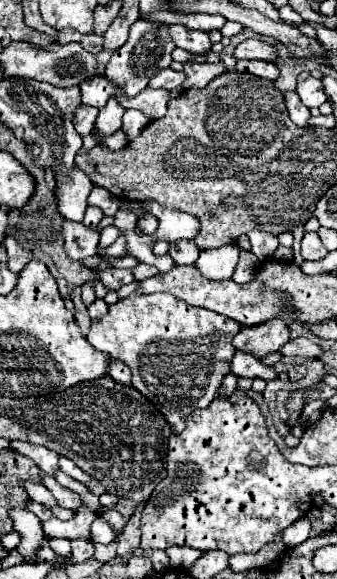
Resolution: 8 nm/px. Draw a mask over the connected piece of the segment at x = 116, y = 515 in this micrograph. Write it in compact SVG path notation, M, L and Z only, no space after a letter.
M102 508L102 512L100 512L98 516L102 516L116 532L122 532L124 526L126 526L126 522L128 522L128 520L126 520L120 512L116 512L116 510L104 510L104 508Z

